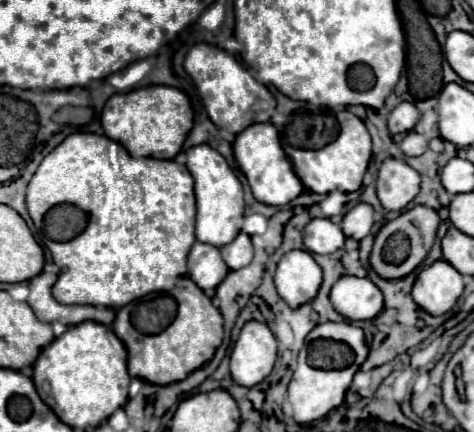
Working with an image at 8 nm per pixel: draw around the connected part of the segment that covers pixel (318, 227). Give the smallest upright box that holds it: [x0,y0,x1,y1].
[302,217,346,255]

